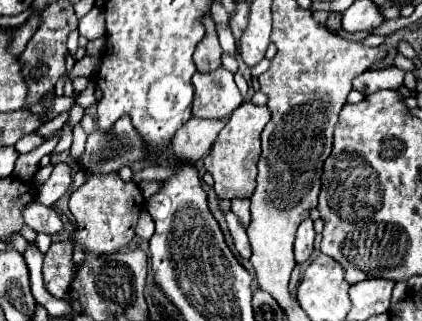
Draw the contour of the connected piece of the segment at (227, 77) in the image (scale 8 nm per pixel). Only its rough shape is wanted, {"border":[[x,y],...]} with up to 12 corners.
{"border":[[233,72],[193,74],[193,116],[219,120],[243,104]]}

